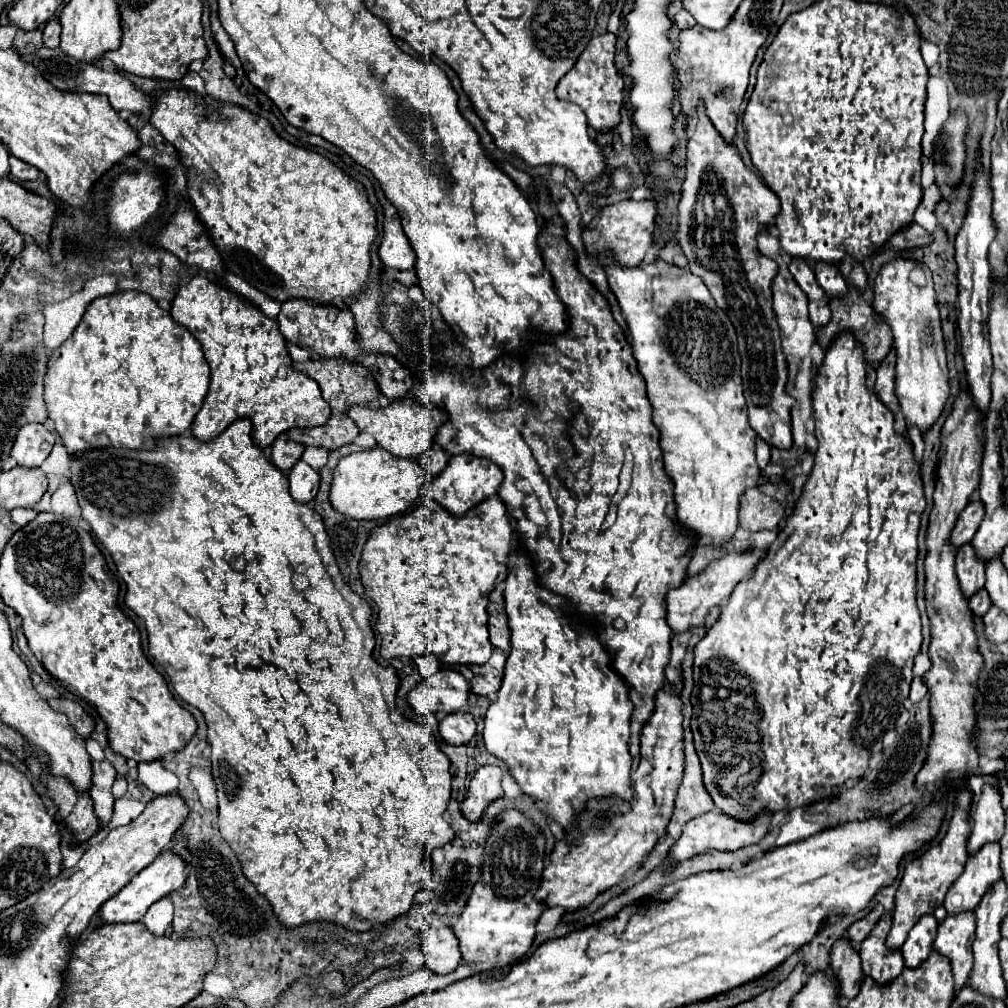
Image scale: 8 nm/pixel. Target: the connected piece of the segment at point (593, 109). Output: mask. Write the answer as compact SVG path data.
M610 32L592 38L592 42L588 42L588 46L584 48L584 54L580 54L580 58L576 60L576 66L572 66L572 70L568 70L568 74L556 86L556 96L560 100L578 104L586 114L588 124L598 132L606 132L620 122L624 80L614 66L614 44L616 36Z

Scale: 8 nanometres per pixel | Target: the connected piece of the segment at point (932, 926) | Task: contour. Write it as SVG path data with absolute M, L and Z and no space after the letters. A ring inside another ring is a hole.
M926 914L916 922L916 926L910 930L906 942L902 944L902 956L906 966L916 968L920 962L924 962L932 950L932 942L936 938L938 920L932 914Z

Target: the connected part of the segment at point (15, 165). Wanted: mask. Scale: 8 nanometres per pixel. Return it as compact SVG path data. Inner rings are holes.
M10 156L10 174L18 180L18 182L26 182L26 180L36 180L40 170L36 170L34 166L28 166L24 160Z

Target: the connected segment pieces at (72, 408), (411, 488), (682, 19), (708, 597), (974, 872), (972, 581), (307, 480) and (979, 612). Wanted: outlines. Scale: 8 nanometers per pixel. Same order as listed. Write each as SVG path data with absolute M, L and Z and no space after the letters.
M128 290L100 296L88 304L78 328L48 360L44 400L48 416L54 420L56 432L62 436L68 454L98 446L150 450L154 438L184 434L192 426L194 416L202 408L208 384L210 366L192 332L180 328L152 296Z
M376 446L358 450L338 462L332 480L332 506L354 520L378 520L402 514L420 496L420 488L428 482L422 464L416 458L396 458L388 450Z
M680 10L676 16L674 16L674 24L684 30L684 28L692 28L696 24L696 20L692 18L692 14L688 10Z
M748 550L744 554L726 554L724 558L712 562L704 572L700 572L698 576L688 578L680 588L670 590L666 596L666 604L668 604L668 626L672 628L674 634L682 634L686 630L694 630L698 626L702 626L706 622L708 610L714 606L724 606L732 594L732 590L736 588L736 584L744 578L748 578L756 566L756 562L762 558L764 554L756 556L756 552Z
M988 842L984 848L970 854L964 872L950 886L944 906L948 914L974 910L986 890L1000 878L1000 844Z
M968 542L968 546L960 546L960 550L956 554L956 576L960 580L960 586L962 586L962 592L966 598L970 598L986 582L984 562L980 562L980 558L976 558L976 554L972 554L970 542Z
M304 460L296 462L296 466L290 470L290 496L298 502L312 502L314 496L320 490L320 476L318 470L306 464Z
M982 588L980 592L976 592L972 598L970 598L970 608L976 616L984 616L990 608L990 598L988 598L988 592Z

